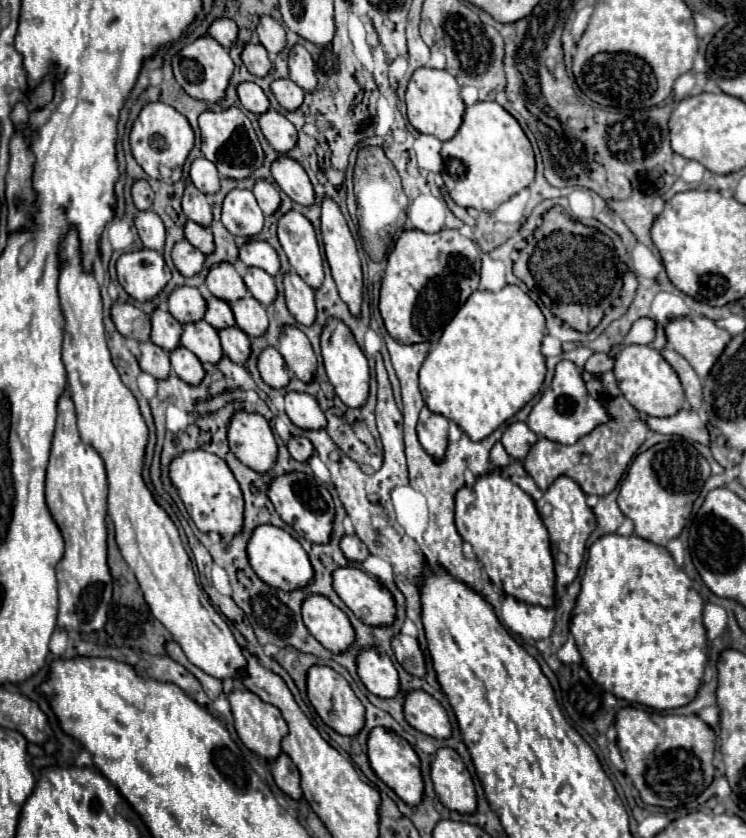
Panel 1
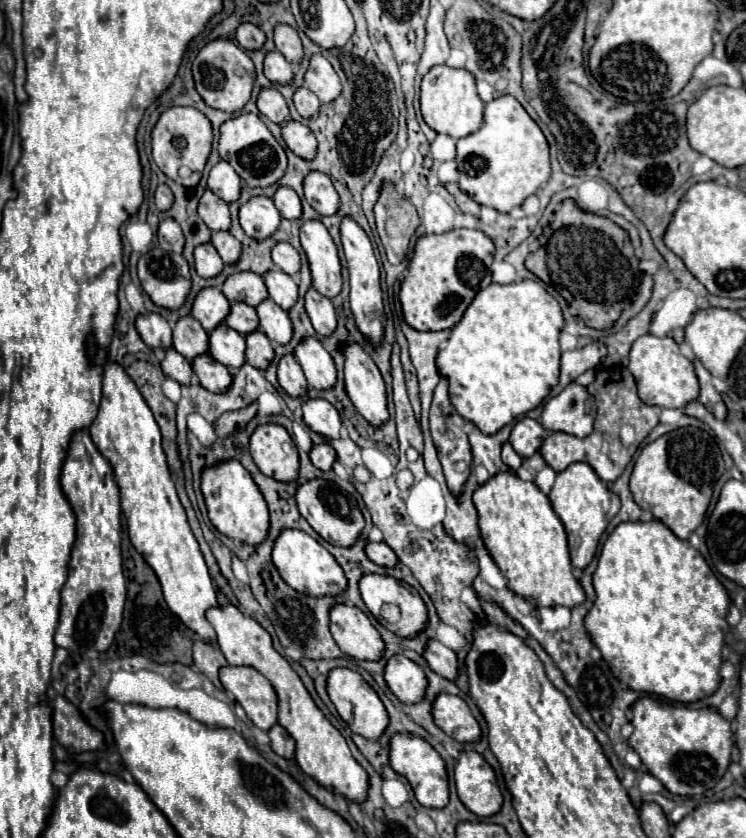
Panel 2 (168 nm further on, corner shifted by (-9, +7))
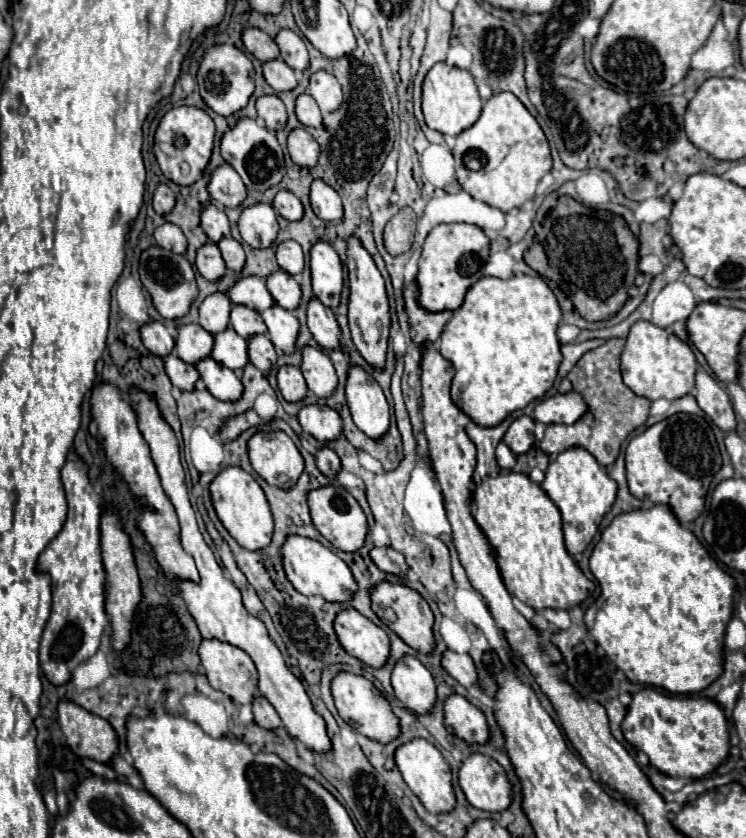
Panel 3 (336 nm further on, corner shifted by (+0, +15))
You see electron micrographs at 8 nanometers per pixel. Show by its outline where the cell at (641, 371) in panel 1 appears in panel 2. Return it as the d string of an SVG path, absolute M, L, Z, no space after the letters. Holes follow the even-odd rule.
M653 334L637 338L627 356L627 368L635 376L639 398L645 404L659 408L683 408L699 396L699 384L693 364L679 352L679 346L673 338L657 338Z

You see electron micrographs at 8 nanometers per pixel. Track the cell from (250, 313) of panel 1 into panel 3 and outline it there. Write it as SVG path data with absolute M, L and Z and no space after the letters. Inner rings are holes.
M278 304L274 308L268 308L266 312L262 312L262 318L268 326L270 342L278 350L282 350L284 354L292 354L298 332L300 332L298 318L292 312L286 312L284 308L278 308Z

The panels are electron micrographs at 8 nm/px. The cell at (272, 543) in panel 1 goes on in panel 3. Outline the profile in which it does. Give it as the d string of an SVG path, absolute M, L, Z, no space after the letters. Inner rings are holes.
M288 536L286 544L282 546L284 556L284 570L288 574L288 580L294 584L294 588L304 596L322 596L328 602L350 602L358 590L358 584L348 568L348 564L338 558L332 550L322 546L316 540L302 538L302 536Z

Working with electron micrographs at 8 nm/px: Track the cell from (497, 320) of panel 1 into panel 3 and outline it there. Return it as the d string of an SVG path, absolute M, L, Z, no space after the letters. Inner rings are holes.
M496 252L490 260L486 260L484 277L489 276L496 278L482 278L470 288L462 308L454 312L440 336L440 354L456 368L456 376L452 380L452 400L466 416L472 418L472 422L484 428L498 426L514 410L522 410L532 400L542 398L552 388L562 362L560 342L556 338L562 312L548 284L538 276L514 276L514 258L508 252Z

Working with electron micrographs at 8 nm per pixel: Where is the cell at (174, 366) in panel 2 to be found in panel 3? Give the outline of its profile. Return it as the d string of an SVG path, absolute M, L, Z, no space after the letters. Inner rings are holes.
M176 354L166 356L164 366L166 366L166 372L168 372L168 376L176 388L180 388L180 390L194 390L196 388L196 382L200 380L196 366L178 360Z

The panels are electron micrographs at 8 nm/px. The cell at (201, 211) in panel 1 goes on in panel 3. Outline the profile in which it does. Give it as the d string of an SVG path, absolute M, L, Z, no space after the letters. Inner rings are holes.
M214 202L206 204L202 210L202 228L204 228L206 236L210 238L210 242L214 242L214 244L218 244L218 240L230 236L230 222L228 222L224 210Z

